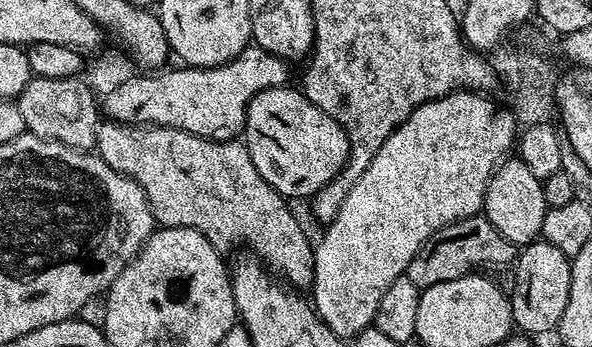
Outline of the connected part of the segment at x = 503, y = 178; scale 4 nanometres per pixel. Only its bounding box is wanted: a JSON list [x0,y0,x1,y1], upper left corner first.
[483,158,549,246]

